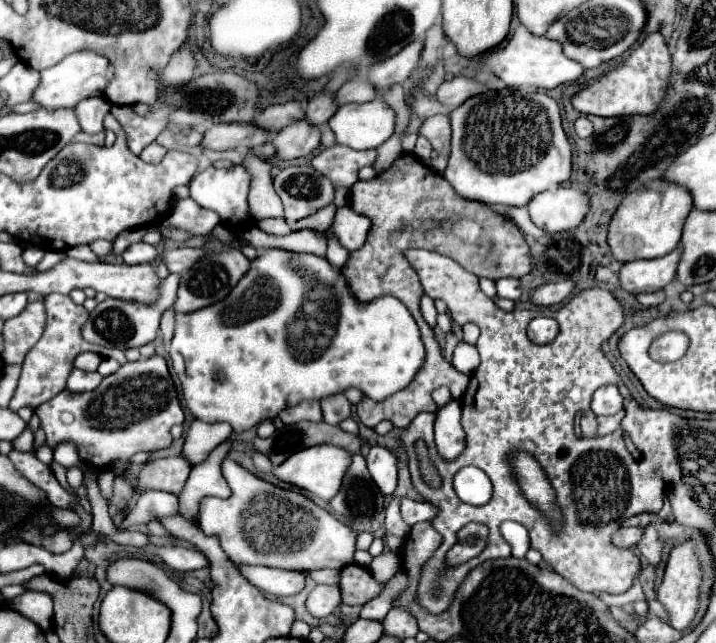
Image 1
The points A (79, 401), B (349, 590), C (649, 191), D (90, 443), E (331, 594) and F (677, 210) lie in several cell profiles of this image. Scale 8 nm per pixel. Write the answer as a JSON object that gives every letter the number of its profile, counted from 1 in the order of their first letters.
{"A":1,"B":2,"C":3,"D":1,"E":4,"F":3}

